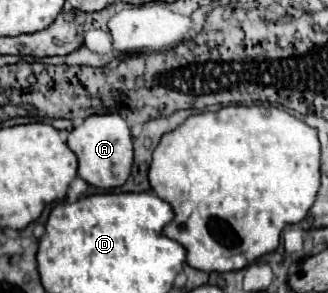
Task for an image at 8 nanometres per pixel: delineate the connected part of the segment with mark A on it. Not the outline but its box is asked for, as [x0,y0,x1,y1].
[68,113,132,189]

